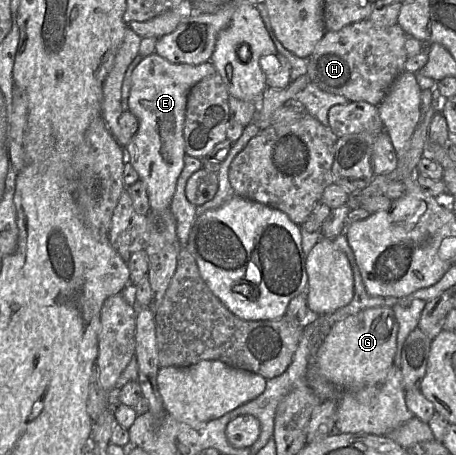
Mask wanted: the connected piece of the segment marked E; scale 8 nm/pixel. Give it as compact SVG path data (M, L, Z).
M155 52L144 57L132 73L128 110L136 117L138 129L125 149L127 161L146 186L152 211L170 208L184 167L183 129L188 94L196 83L215 73L210 61L199 65L172 64Z

